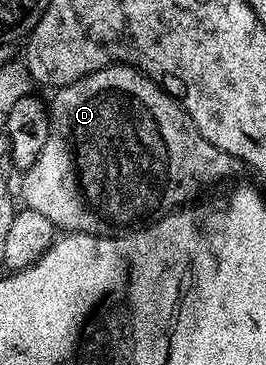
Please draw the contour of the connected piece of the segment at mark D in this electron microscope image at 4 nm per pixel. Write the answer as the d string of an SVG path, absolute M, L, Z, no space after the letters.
M114 64L72 84L65 84L55 89L56 97L50 100L50 111L48 114L48 133L46 134L46 146L42 146L42 154L23 173L24 181L20 184L20 196L23 207L30 210L38 210L38 214L50 218L52 225L57 230L69 232L85 232L91 236L107 236L119 233L121 230L131 229L165 210L176 210L187 202L191 196L196 196L200 188L212 184L215 180L224 180L232 172L233 157L225 154L218 146L214 146L196 128L195 122L188 117L188 113L177 101L173 100L155 80L148 79L139 68L127 64Z

